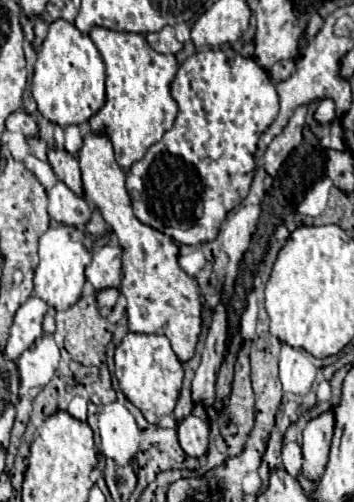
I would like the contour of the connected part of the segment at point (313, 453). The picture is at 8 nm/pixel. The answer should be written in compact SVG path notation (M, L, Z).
M325 412L311 420L303 430L303 474L311 482L323 476L329 458L329 440L333 436L333 412Z

